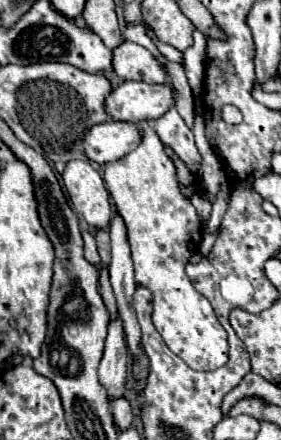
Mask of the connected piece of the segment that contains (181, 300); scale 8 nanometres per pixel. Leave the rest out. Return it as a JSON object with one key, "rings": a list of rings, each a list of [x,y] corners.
{"rings":[[[144,124],[144,138],[138,144],[138,148],[128,152],[124,158],[116,162],[104,164],[102,170],[104,170],[104,182],[116,204],[116,210],[120,212],[128,228],[128,240],[132,246],[132,260],[136,270],[136,284],[144,286],[152,294],[152,304],[154,304],[152,322],[160,332],[162,340],[176,356],[180,356],[194,370],[216,370],[224,366],[228,362],[228,334],[220,326],[210,302],[192,286],[192,282],[184,272],[184,266],[188,264],[190,256],[198,250],[202,242],[202,220],[196,208],[192,206],[192,202],[180,192],[180,184],[176,180],[176,164],[164,152],[164,144],[154,132],[154,128]]]}

